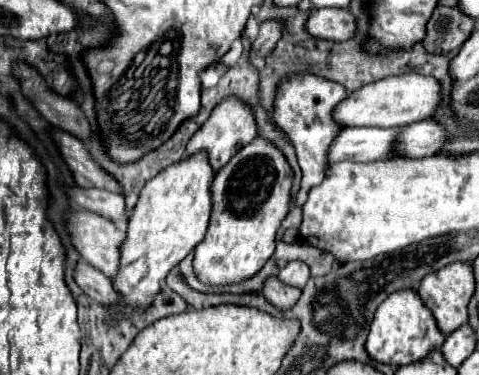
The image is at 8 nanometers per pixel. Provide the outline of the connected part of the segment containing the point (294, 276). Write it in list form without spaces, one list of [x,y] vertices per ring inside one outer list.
[[[291,260],[279,270],[279,278],[297,288],[303,288],[305,282],[309,280],[309,266],[301,260]]]

